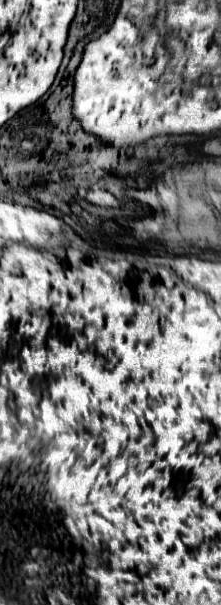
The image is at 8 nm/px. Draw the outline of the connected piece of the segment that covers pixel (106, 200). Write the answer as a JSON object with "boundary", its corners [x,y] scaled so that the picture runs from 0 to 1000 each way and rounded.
{"boundary":[[[403,314],[394,317],[394,334],[457,340],[457,344],[548,344],[548,334],[484,314]]]}

